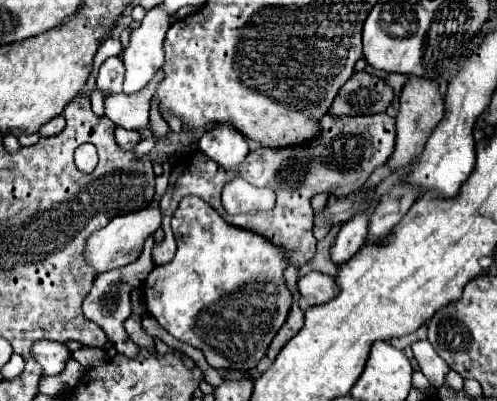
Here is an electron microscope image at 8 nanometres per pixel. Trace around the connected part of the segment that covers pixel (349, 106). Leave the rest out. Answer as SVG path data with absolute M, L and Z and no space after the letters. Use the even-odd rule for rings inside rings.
M355 72L333 100L331 116L361 116L385 112L395 92L371 72Z

